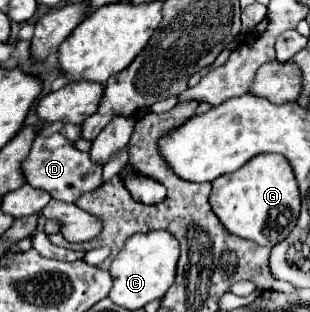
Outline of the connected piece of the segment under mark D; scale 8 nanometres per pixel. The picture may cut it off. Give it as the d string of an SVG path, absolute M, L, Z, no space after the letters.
M54 132L44 136L36 134L28 158L22 162L22 176L26 184L48 192L52 198L62 202L74 202L80 194L92 192L102 186L102 166L94 164L86 152L80 152L72 146L68 138Z

